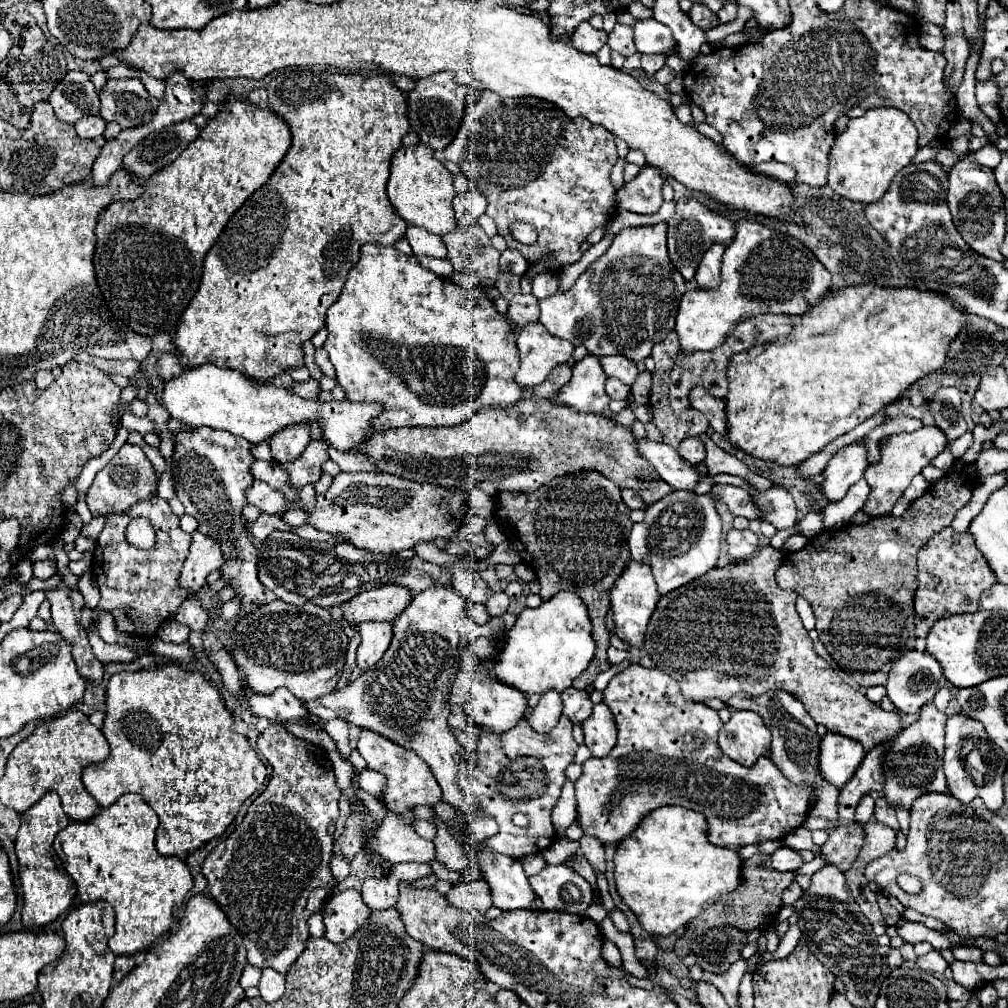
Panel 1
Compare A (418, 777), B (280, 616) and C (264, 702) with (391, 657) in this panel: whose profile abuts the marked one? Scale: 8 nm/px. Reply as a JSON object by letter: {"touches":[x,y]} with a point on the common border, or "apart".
{"A":{"touches":[411,750]},"B":{"touches":[318,697]},"C":{"touches":[306,708]}}

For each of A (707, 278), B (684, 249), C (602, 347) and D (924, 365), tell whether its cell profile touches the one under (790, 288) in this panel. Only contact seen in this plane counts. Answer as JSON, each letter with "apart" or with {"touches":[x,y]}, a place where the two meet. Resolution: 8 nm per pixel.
{"A":{"touches":[719,273]},"B":{"touches":[733,235]},"C":{"touches":[677,310]},"D":{"touches":[813,305]}}

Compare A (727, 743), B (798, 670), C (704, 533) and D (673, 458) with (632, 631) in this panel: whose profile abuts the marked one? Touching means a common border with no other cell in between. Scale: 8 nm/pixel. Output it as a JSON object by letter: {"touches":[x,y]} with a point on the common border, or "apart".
{"A":"apart","B":{"touches":[648,622]},"C":{"touches":[651,572]},"D":"apart"}

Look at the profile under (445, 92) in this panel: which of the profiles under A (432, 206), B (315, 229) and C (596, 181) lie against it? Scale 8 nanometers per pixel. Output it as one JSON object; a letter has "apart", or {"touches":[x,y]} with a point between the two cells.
{"A":{"touches":[430,147]},"B":{"touches":[407,113]},"C":{"touches":[457,130]}}

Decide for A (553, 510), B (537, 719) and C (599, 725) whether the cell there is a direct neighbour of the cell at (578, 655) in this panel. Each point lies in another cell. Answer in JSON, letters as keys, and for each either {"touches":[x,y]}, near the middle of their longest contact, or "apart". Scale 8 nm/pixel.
{"A":{"touches":[587,608]},"B":{"touches":[551,688]},"C":"apart"}

